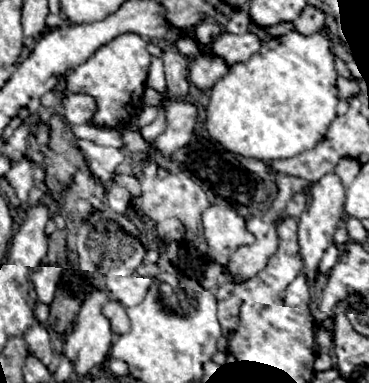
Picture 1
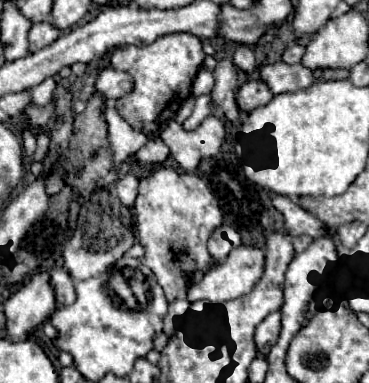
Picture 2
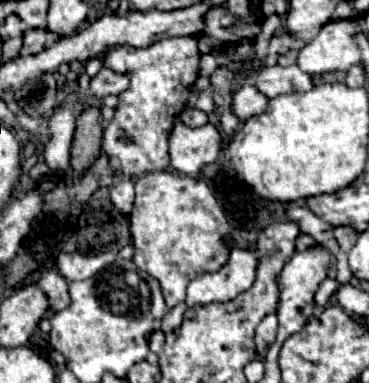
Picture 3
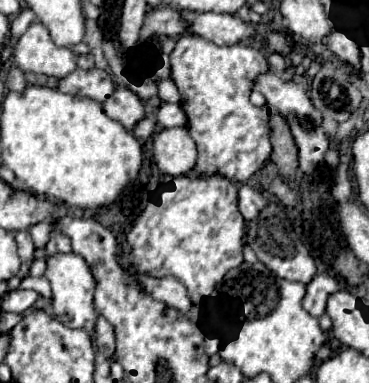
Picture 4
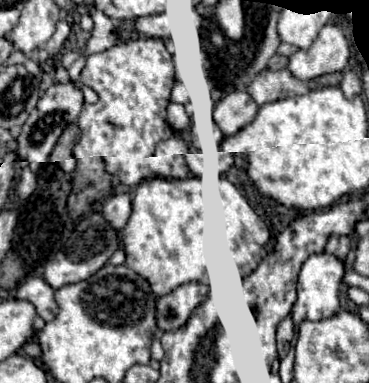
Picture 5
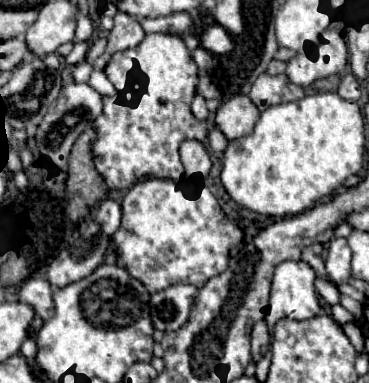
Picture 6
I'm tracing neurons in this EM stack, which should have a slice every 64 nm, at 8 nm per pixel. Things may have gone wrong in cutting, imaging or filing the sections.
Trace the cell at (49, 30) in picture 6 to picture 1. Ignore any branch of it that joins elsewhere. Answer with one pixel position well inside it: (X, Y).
(5, 26)

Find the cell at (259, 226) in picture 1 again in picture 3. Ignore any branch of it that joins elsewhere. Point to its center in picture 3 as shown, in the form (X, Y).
(238, 276)

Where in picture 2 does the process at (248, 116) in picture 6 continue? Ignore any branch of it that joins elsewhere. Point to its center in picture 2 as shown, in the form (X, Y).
(254, 95)

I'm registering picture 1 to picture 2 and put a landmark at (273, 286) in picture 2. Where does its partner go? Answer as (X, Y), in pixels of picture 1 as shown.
(285, 253)

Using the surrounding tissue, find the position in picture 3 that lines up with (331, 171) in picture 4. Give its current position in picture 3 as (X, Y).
(37, 171)

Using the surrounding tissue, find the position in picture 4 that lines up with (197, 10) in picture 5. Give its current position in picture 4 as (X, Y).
(169, 11)

